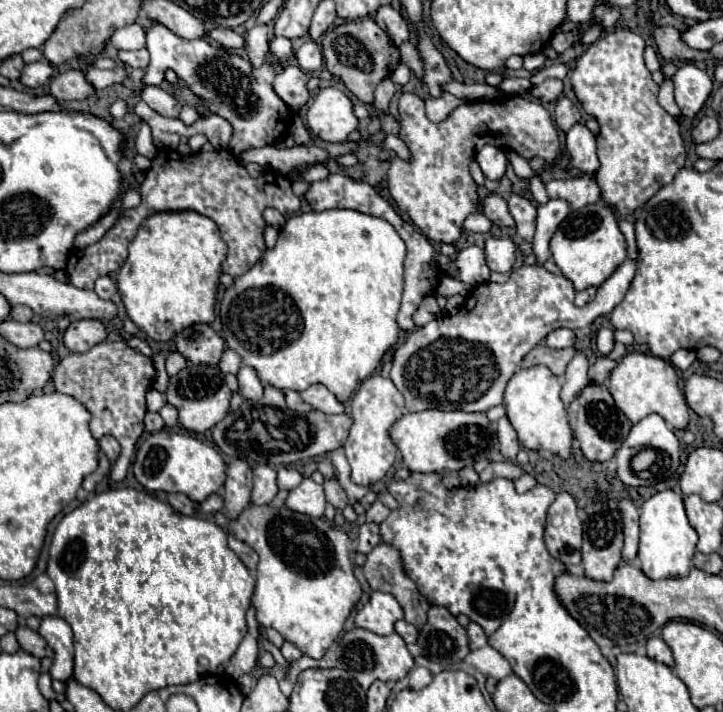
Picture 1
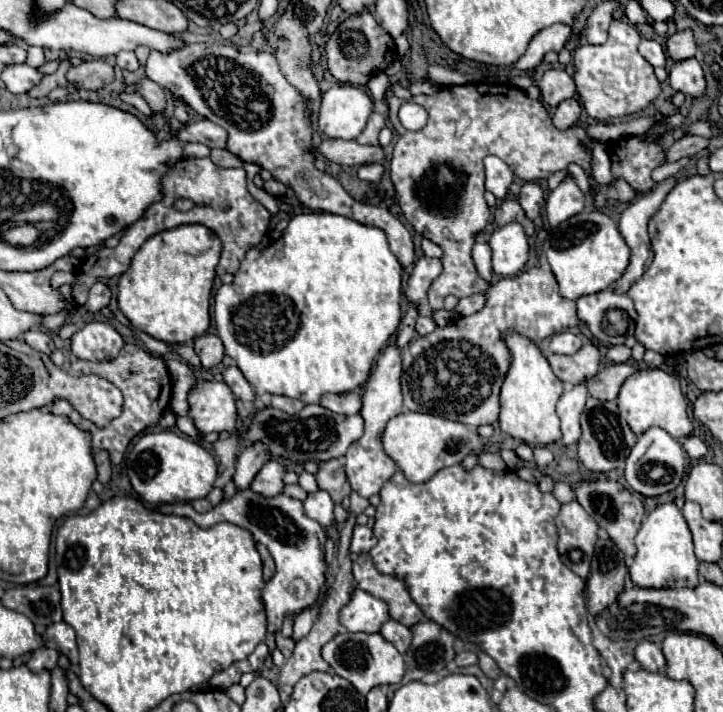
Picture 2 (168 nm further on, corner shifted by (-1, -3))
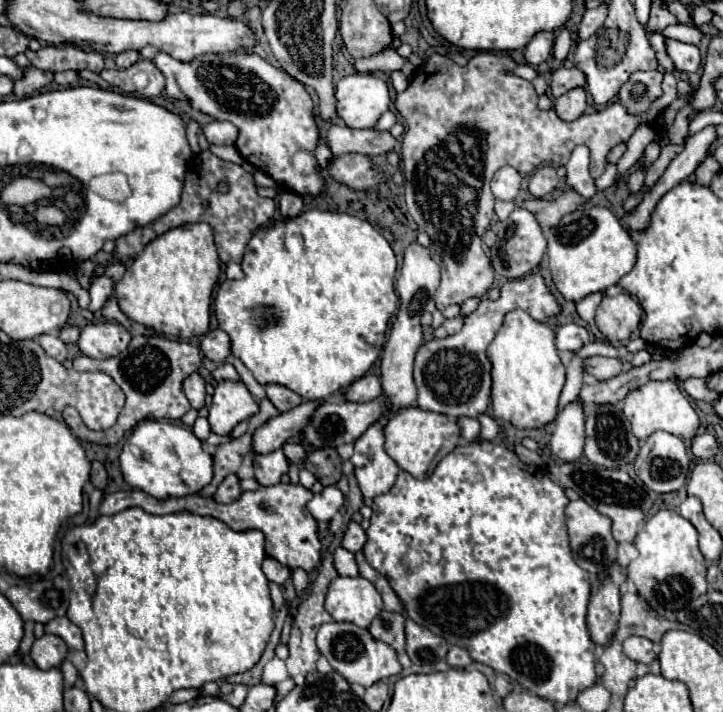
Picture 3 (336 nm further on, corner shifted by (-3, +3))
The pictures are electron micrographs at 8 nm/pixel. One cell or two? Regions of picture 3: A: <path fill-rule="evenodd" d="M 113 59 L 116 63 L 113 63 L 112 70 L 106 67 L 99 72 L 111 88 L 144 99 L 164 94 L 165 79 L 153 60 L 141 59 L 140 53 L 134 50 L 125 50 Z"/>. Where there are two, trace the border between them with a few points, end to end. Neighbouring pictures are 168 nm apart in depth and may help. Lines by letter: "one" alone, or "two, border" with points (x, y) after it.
A: two, border (141, 59), (138, 59), (128, 67), (114, 67)

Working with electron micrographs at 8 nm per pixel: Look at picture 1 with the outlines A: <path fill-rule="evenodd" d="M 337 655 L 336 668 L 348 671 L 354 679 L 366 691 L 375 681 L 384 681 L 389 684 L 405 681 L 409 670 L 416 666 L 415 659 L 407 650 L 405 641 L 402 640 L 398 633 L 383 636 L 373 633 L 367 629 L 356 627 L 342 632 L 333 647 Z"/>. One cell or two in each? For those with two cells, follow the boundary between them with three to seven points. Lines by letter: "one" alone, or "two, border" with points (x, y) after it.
A: one

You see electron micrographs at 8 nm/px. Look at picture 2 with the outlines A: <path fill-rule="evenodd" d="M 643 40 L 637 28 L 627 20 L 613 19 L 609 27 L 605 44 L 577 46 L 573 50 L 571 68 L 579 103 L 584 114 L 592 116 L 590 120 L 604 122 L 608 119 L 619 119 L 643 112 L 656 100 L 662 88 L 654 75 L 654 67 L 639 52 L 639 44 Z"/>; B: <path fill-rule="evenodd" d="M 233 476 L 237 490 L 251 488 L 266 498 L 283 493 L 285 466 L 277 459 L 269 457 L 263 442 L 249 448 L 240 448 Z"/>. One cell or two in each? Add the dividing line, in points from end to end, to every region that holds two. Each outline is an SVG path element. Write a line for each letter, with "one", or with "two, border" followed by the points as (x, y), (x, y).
A: one
B: two, border (270, 458), (259, 468), (249, 486)

